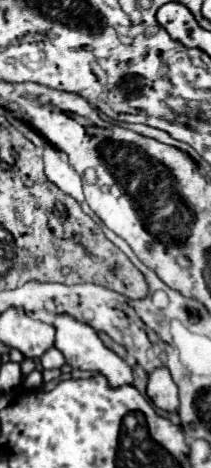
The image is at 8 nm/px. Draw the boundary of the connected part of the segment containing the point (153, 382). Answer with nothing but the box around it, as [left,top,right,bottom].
[148,367,178,411]

